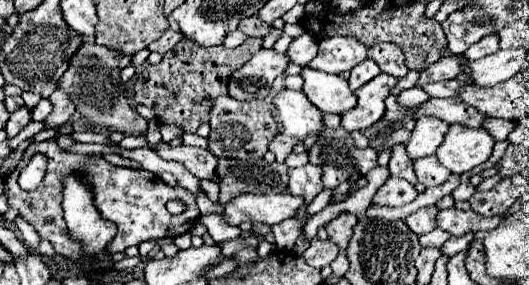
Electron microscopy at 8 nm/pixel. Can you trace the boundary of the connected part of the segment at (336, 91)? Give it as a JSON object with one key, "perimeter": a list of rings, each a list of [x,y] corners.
{"perimeter":[[[316,69],[302,71],[304,77],[304,93],[310,103],[314,103],[324,113],[342,115],[350,109],[354,109],[358,97],[350,91],[348,81],[340,75],[320,73]]]}

